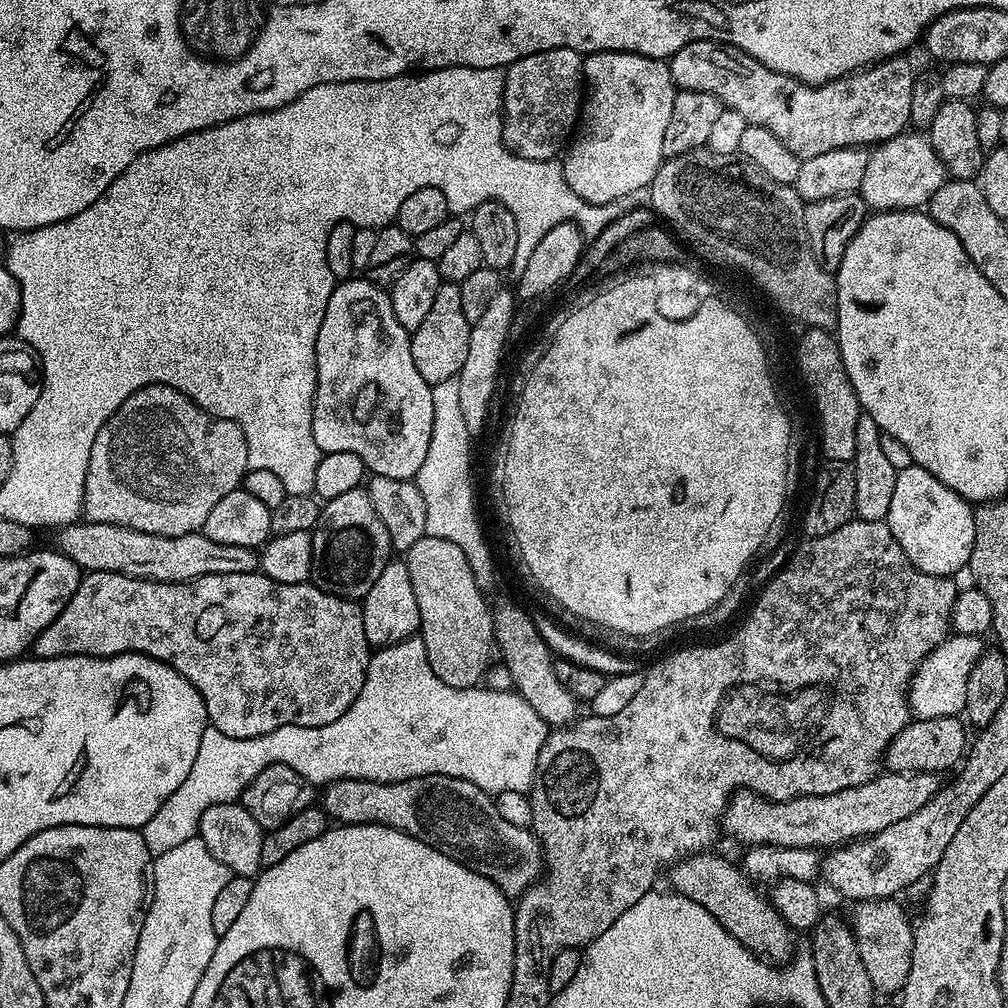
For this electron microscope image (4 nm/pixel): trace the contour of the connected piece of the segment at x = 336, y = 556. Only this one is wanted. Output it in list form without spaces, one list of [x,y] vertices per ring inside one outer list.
[[[363,487],[341,494],[339,498],[323,501],[320,517],[311,533],[311,583],[317,584],[323,592],[347,600],[363,601],[378,574],[386,570],[388,561],[394,556],[390,534],[386,534],[386,526],[382,526],[382,518],[378,518],[378,510],[374,510]]]

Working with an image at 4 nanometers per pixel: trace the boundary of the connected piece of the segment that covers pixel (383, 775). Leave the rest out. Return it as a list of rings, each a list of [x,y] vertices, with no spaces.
[[[414,635],[371,653],[362,690],[358,698],[354,698],[350,710],[346,710],[338,722],[317,728],[282,726],[278,730],[270,730],[270,734],[241,740],[226,738],[222,730],[208,727],[202,734],[198,755],[194,757],[190,774],[186,774],[186,782],[182,782],[182,786],[178,786],[178,790],[174,790],[174,794],[162,802],[158,814],[144,824],[144,841],[149,853],[158,857],[166,854],[166,850],[174,850],[174,846],[194,838],[199,833],[202,814],[210,810],[212,804],[239,801],[246,786],[250,786],[250,782],[271,764],[285,764],[290,766],[290,770],[298,770],[298,774],[302,774],[302,778],[306,778],[313,786],[327,786],[335,780],[346,778],[398,782],[419,776],[453,776],[474,782],[474,786],[489,794],[506,790],[527,793],[536,777],[538,754],[549,731],[549,725],[537,714],[534,706],[527,704],[515,690],[495,692],[483,686],[446,686],[446,682],[442,682],[442,678],[438,678],[430,666],[424,641],[419,635]]]

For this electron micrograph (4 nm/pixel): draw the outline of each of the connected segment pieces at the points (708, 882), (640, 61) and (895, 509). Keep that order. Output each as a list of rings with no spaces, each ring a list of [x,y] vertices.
[[[709,850],[673,864],[670,869],[671,891],[690,898],[690,902],[698,902],[698,906],[705,908],[736,941],[757,956],[767,958],[777,966],[793,959],[793,929],[788,927],[769,899],[760,897],[756,889],[759,887],[737,865],[736,869],[726,857],[715,856],[714,853]]]
[[[589,52],[583,61],[588,91],[586,103],[574,139],[563,153],[562,163],[566,182],[570,182],[570,190],[574,190],[578,198],[591,204],[605,204],[626,198],[626,194],[634,194],[634,190],[645,190],[651,185],[665,159],[662,142],[666,138],[666,126],[670,122],[670,110],[674,110],[678,89],[665,61],[637,52]]]
[[[912,464],[896,473],[894,495],[886,521],[890,534],[902,546],[906,558],[918,570],[935,576],[955,577],[970,562],[976,537],[976,513],[969,501],[954,490],[942,486],[934,474]]]

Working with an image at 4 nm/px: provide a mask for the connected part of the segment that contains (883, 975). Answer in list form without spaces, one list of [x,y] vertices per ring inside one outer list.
[[[895,899],[858,900],[851,905],[850,923],[862,954],[862,966],[870,974],[870,982],[877,993],[899,993],[910,978],[910,958],[914,958],[914,924],[908,921]]]

